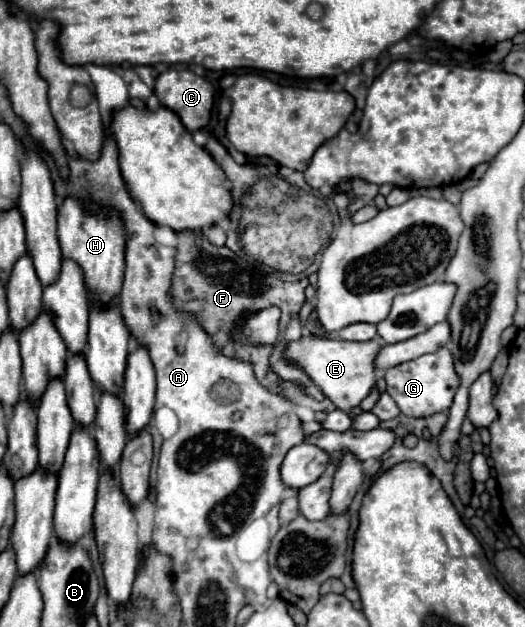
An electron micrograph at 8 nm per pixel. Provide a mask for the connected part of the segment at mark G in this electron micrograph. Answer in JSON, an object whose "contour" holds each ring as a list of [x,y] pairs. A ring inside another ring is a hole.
{"contour":[[[441,347],[435,353],[427,353],[421,355],[419,359],[387,369],[385,381],[387,381],[387,393],[393,397],[401,413],[405,413],[407,417],[431,417],[435,413],[447,411],[459,387],[459,375],[455,375],[453,355],[447,347]]]}

